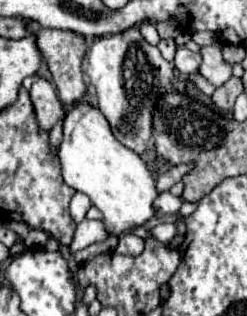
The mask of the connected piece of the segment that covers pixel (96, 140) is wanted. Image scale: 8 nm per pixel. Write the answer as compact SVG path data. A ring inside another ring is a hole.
M78 103L64 119L64 139L60 143L60 163L64 183L90 197L90 201L102 211L108 239L94 243L74 254L79 264L91 261L96 255L114 251L120 235L144 227L154 215L154 201L158 197L154 171L132 149L124 147L110 131L106 117L92 105Z

